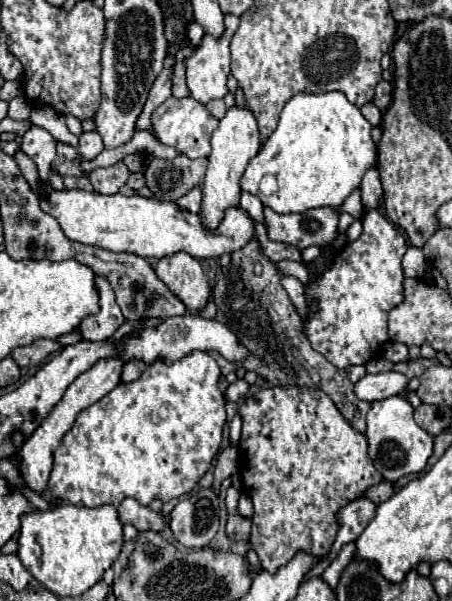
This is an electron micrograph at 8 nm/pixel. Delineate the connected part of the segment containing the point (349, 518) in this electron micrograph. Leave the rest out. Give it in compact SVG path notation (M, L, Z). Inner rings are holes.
M357 498L357 500L349 502L349 504L345 504L345 506L337 512L339 532L337 532L337 538L335 538L335 542L333 542L333 546L331 546L331 552L329 552L329 556L327 556L319 566L315 566L315 568L305 576L305 580L313 578L313 576L319 576L319 574L329 566L329 562L335 560L335 556L337 556L337 552L341 550L343 544L353 542L353 540L359 538L359 534L365 530L365 526L375 518L375 508L377 508L375 502L371 502L369 498Z

